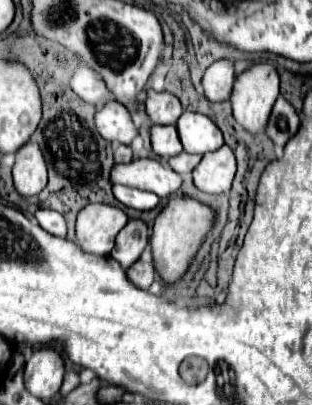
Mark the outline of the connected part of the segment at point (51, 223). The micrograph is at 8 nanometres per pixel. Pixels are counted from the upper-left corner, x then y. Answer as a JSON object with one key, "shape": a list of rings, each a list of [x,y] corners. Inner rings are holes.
{"shape":[[[39,209],[35,213],[35,219],[39,221],[39,225],[51,233],[51,235],[57,235],[57,237],[65,237],[67,235],[67,225],[65,225],[65,219],[61,213],[55,213],[53,209]]]}

